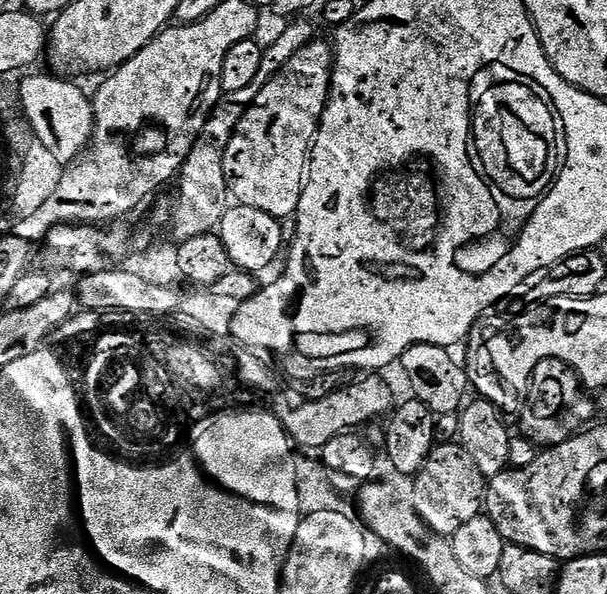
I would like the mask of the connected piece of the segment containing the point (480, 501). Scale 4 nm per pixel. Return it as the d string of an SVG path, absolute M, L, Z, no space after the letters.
M436 445L418 474L414 475L413 482L415 507L423 523L433 532L450 536L457 532L457 528L484 513L488 479L483 477L481 468L477 468L473 456L469 456L463 446Z

